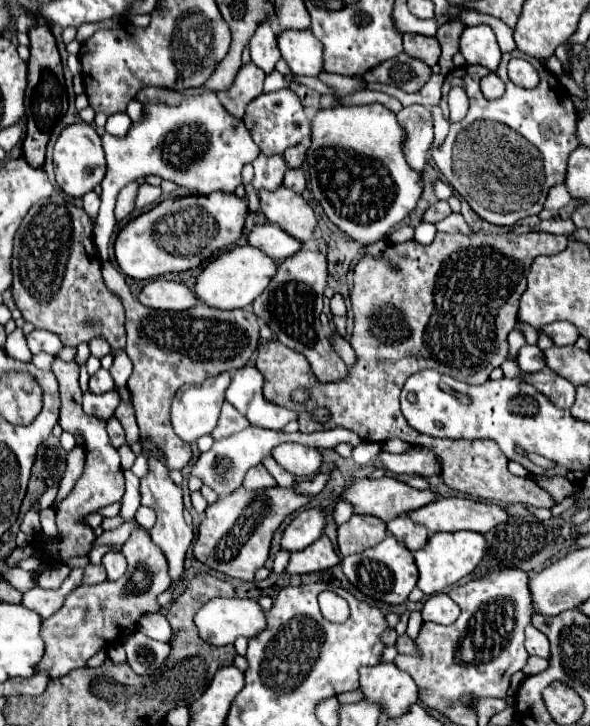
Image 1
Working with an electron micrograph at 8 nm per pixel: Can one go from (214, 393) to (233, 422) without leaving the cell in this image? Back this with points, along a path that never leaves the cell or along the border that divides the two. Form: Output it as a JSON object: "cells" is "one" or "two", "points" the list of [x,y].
{"cells":"two","points":[[210,434],[217,427],[219,416],[221,413],[221,408],[225,402]]}

